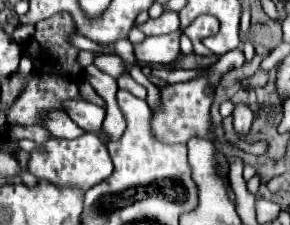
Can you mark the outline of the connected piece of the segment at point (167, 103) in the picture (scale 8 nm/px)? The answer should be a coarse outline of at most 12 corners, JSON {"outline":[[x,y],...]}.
{"outline":[[242,50],[206,74],[160,88],[152,134],[164,144],[216,140],[210,104],[220,74],[244,64]]}

